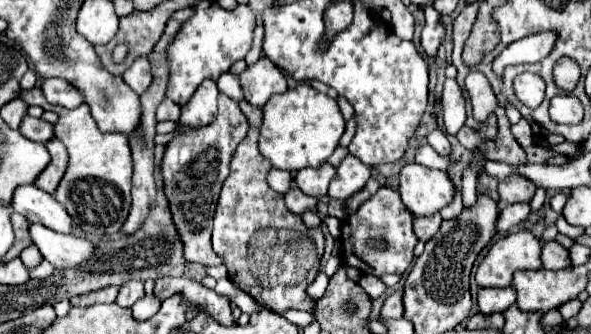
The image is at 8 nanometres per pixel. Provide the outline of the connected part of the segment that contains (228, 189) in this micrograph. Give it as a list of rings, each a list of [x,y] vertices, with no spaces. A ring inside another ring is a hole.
[[[243,100],[238,103],[249,123],[248,133],[237,145],[231,157],[231,173],[223,183],[221,197],[217,203],[215,219],[213,219],[213,249],[217,255],[225,259],[231,281],[249,293],[257,301],[265,301],[265,305],[273,311],[301,309],[313,311],[315,301],[307,295],[307,287],[315,281],[319,271],[321,255],[323,255],[323,233],[321,227],[307,229],[301,225],[301,219],[293,217],[283,201],[283,195],[269,189],[265,177],[271,169],[271,163],[259,153],[258,139],[261,127],[261,109]],[[263,229],[271,229],[275,233],[275,259],[273,269],[261,267],[259,275],[251,273],[249,267],[249,241]]]

